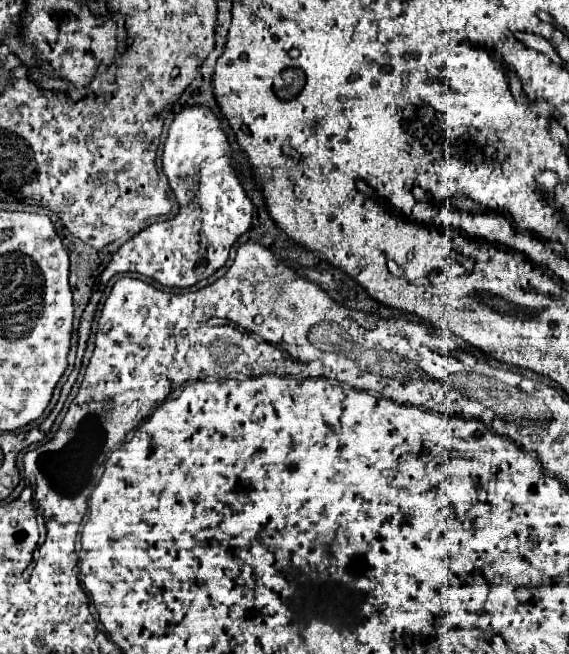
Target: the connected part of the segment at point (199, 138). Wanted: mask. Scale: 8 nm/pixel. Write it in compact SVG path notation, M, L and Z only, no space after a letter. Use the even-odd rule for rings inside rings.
M188 107L176 115L166 137L162 169L170 189L176 193L180 205L178 215L152 223L128 239L106 265L102 283L118 273L136 271L166 287L192 287L224 265L230 247L248 231L252 223L252 203L236 177L230 145L220 129L220 121L208 107Z

